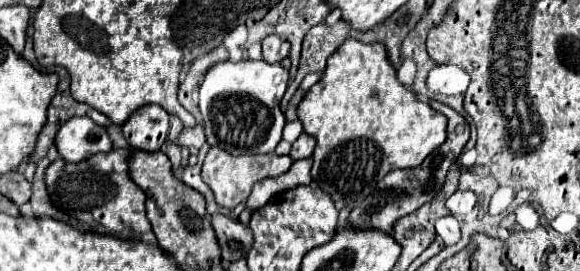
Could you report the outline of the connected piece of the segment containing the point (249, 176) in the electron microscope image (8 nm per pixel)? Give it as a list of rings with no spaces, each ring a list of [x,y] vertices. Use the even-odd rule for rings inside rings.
[[[212,148],[204,160],[202,166],[202,178],[212,188],[216,202],[228,210],[236,208],[240,202],[246,202],[246,198],[252,192],[252,186],[268,176],[280,176],[292,166],[290,156],[278,156],[274,152],[270,154],[252,154],[252,156],[232,156],[226,154],[226,150]]]

